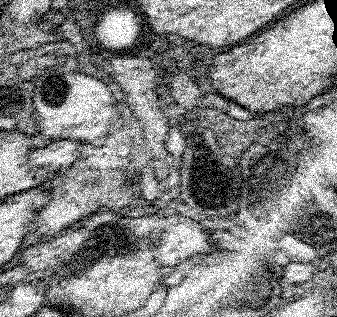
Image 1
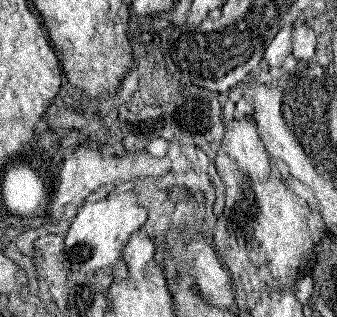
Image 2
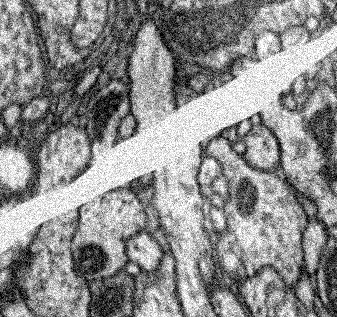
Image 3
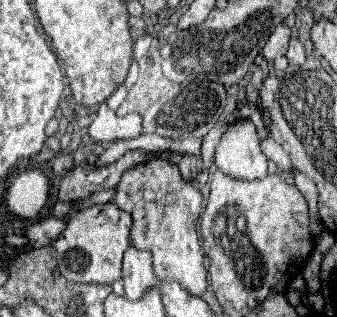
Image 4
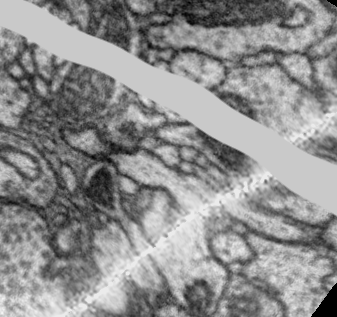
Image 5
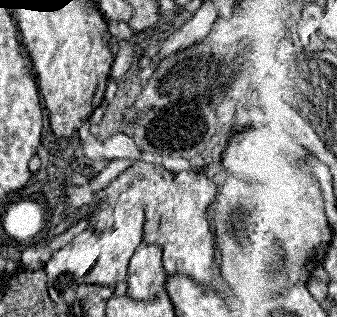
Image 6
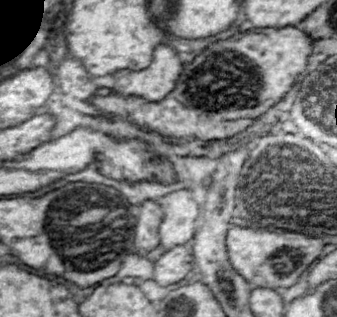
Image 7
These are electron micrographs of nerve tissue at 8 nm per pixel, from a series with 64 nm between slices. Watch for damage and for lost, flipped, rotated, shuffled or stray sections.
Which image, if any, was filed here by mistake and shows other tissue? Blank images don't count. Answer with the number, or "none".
7

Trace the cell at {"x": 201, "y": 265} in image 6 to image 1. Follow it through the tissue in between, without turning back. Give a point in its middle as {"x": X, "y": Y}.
{"x": 96, "y": 179}

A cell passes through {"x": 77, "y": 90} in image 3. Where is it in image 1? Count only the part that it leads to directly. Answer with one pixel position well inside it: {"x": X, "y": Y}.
{"x": 240, "y": 114}

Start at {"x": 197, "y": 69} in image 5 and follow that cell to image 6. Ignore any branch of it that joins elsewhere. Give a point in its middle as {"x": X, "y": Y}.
{"x": 249, "y": 161}

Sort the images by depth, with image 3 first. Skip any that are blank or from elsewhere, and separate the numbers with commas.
3, 5, 2, 1, 4, 6

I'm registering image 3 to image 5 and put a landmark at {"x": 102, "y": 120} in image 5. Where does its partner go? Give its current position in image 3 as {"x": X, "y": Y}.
{"x": 178, "y": 65}

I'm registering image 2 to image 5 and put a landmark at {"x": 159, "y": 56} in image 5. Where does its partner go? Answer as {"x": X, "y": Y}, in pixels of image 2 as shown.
{"x": 237, "y": 101}

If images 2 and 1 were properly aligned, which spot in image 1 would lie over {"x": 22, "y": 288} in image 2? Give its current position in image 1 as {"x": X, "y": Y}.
{"x": 9, "y": 36}

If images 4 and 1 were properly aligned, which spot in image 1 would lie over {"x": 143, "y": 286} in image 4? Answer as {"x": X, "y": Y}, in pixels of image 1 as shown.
{"x": 37, "y": 169}

